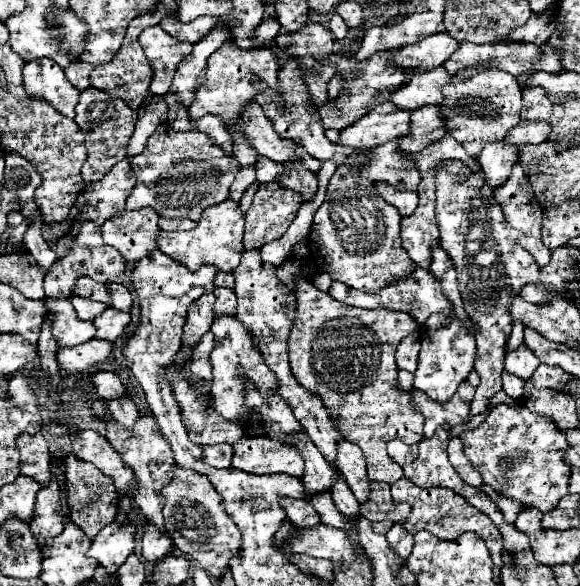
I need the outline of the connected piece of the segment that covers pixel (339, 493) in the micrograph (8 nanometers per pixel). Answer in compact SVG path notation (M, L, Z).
M341 475L337 477L337 483L333 485L331 497L333 497L333 503L337 505L337 509L339 509L345 517L349 517L351 521L357 521L357 517L361 517L361 513L359 513L359 503L357 503L357 499L353 497L351 489L347 487L347 483L345 483L345 479L343 479Z

